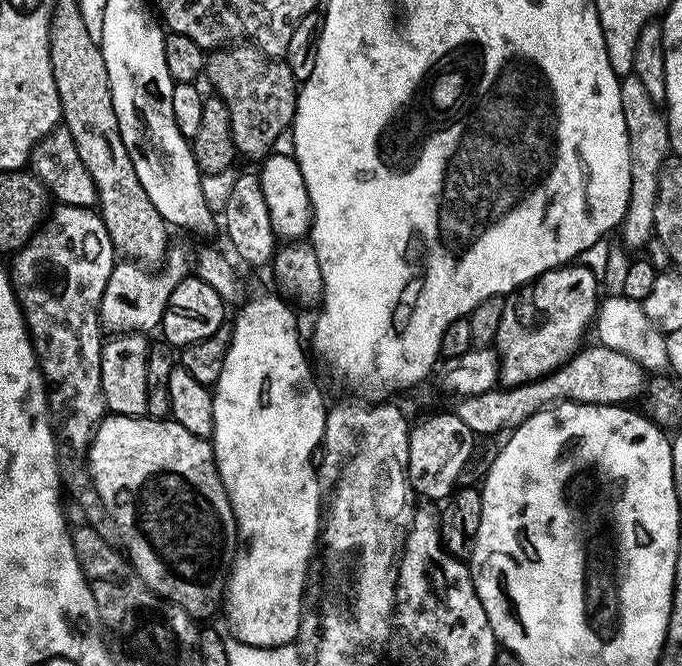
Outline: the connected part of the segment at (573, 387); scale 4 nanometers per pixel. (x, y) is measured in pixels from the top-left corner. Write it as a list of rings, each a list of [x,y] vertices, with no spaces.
[[[601,344],[581,347],[563,364],[528,383],[519,384],[514,388],[495,388],[473,396],[461,396],[455,401],[454,411],[477,437],[492,436],[502,430],[510,432],[517,428],[536,412],[551,407],[559,402],[592,405],[623,405],[636,397],[641,397],[646,388],[646,370],[640,364],[628,358],[621,351],[611,350]]]

